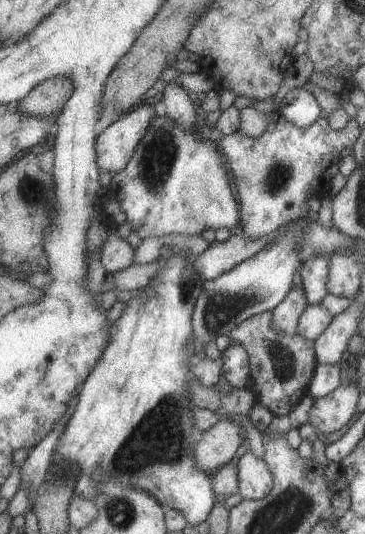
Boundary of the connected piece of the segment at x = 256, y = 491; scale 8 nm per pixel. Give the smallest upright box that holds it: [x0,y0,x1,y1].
[236,451,272,500]

